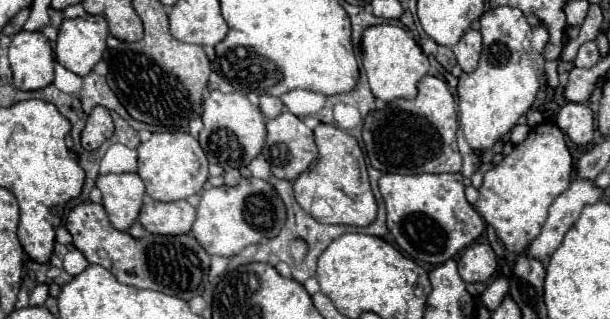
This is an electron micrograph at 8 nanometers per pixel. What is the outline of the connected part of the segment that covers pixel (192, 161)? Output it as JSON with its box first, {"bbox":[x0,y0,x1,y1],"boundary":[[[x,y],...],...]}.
{"bbox":[137,130,209,202],"boundary":[[[165,130],[155,132],[151,140],[143,142],[137,148],[139,154],[139,176],[145,182],[145,190],[153,200],[173,202],[185,200],[193,194],[199,194],[209,178],[207,156],[201,150],[201,144],[187,132]]]}

